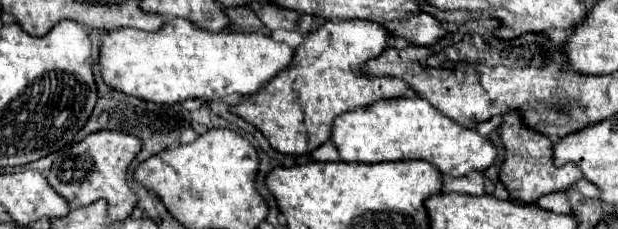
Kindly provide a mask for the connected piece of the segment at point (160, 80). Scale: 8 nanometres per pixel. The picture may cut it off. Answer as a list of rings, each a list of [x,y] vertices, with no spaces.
[[[169,18],[159,32],[119,28],[101,36],[101,74],[105,84],[125,94],[175,104],[187,98],[213,100],[225,94],[249,96],[293,62],[293,48],[253,32],[209,32],[185,18]]]

